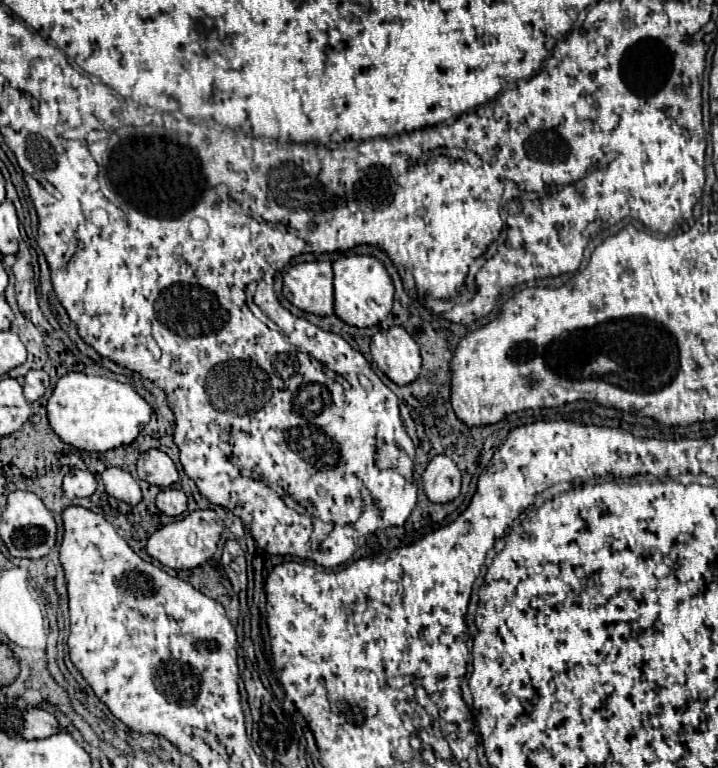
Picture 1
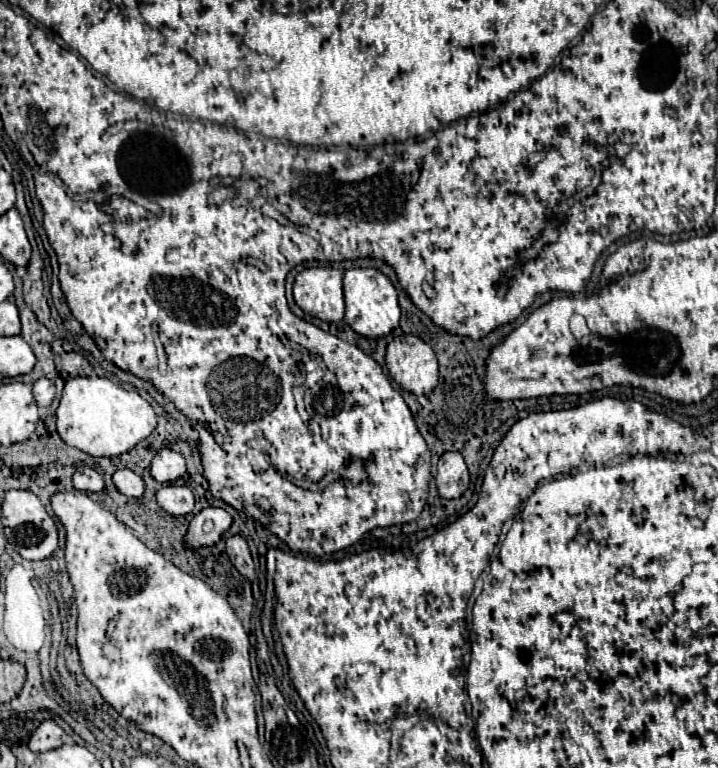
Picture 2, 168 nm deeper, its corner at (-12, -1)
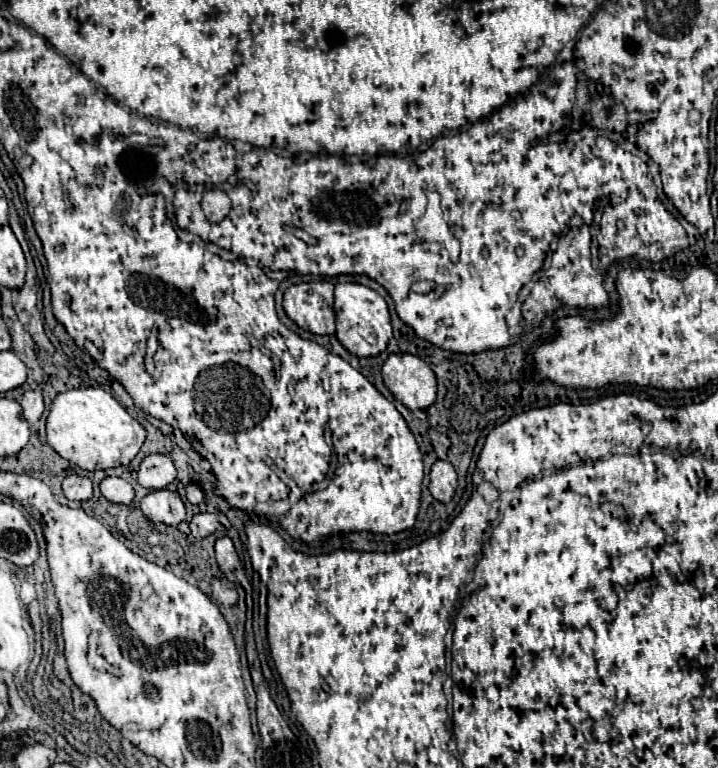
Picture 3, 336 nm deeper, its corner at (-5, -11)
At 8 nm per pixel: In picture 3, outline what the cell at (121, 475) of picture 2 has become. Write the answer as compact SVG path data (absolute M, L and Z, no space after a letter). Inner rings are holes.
M105 478L101 482L101 494L115 504L131 504L133 502L133 488L123 478Z

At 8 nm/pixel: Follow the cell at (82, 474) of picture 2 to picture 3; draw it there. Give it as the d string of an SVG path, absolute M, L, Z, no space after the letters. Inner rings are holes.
M73 474L73 476L67 476L63 480L63 492L69 500L83 502L83 500L89 500L93 496L93 484L87 476Z

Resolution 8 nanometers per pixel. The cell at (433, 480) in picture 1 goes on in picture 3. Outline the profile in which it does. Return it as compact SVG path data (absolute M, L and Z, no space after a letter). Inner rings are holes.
M437 460L431 468L431 496L439 502L451 502L453 494L457 488L457 474L451 462L445 460Z

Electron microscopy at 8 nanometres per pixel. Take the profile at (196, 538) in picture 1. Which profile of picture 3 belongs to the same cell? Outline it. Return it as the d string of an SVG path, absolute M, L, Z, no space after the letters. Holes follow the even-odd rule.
M195 514L189 522L189 528L195 538L205 538L219 528L219 520L215 514Z

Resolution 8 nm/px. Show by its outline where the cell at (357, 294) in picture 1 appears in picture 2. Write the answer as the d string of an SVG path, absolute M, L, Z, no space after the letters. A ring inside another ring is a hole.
M350 268L344 272L344 322L364 338L382 338L398 328L400 308L398 294L392 282L376 268Z

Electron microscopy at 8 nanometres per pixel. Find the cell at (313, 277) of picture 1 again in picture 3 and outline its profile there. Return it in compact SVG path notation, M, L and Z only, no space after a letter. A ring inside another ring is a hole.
M327 280L289 286L283 296L283 308L287 316L303 330L313 334L335 332L333 284Z

